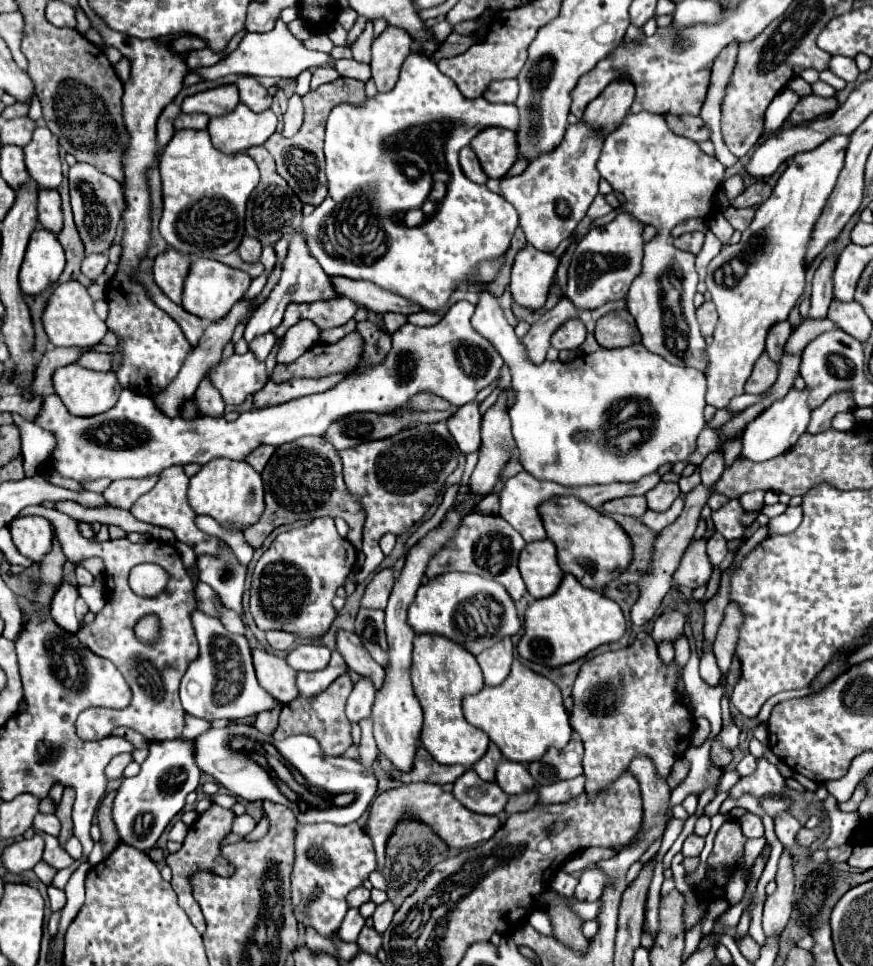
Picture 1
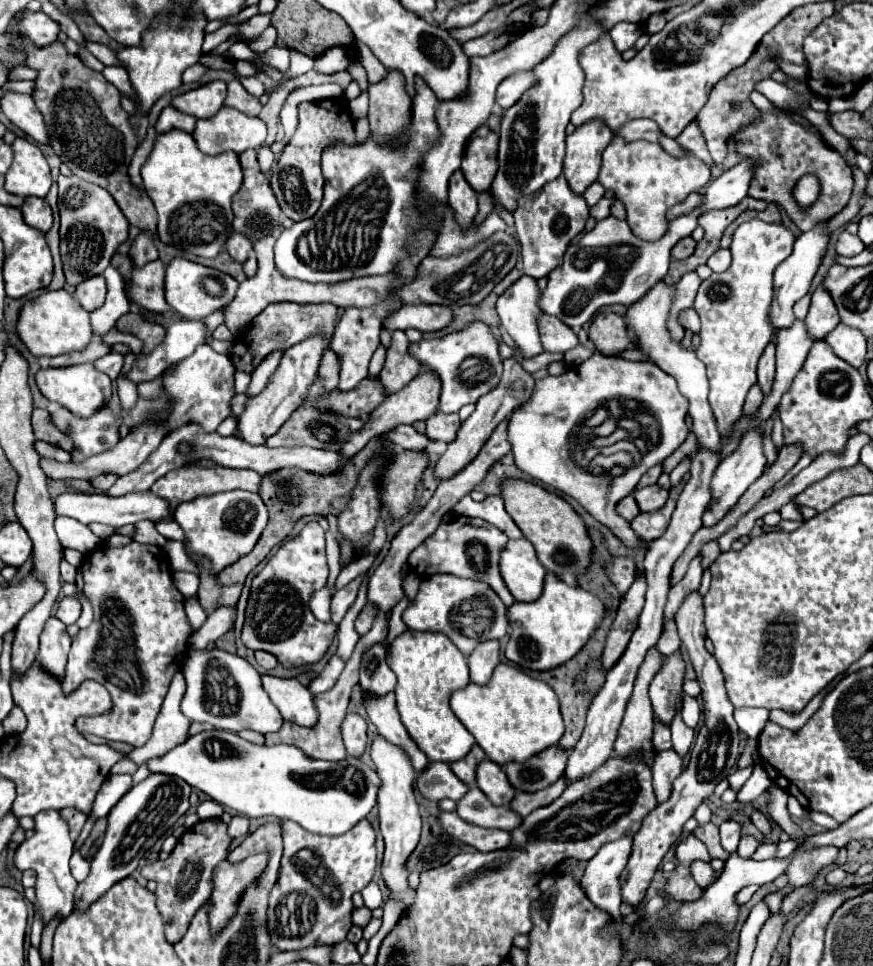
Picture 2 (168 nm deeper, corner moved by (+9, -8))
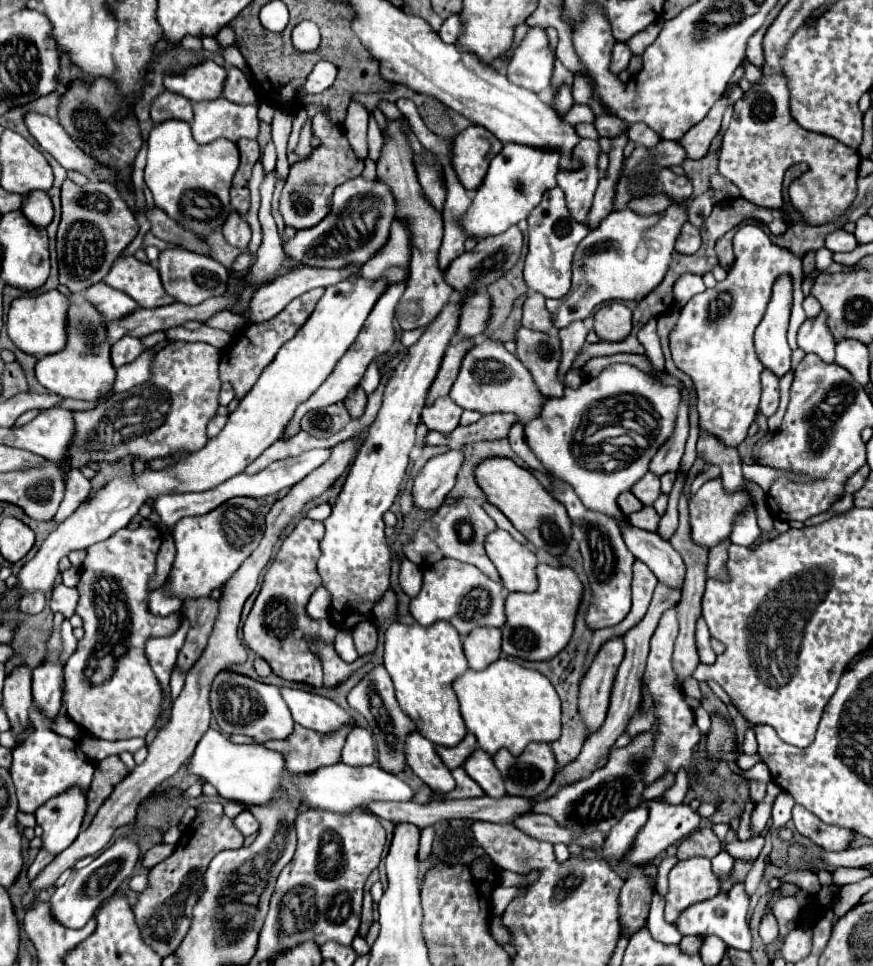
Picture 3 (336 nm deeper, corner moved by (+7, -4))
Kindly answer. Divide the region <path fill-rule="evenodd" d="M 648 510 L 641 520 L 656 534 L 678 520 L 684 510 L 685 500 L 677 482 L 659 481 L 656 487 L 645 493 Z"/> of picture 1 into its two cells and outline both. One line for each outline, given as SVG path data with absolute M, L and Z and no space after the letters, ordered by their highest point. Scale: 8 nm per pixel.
M664 480L645 493L648 510L656 512L667 511L678 496L682 496L678 483Z
M678 496L667 511L656 512L647 510L641 517L642 523L656 532L656 534L659 534L663 529L667 529L672 523L678 520L678 516L681 515L684 510L684 505L684 497Z

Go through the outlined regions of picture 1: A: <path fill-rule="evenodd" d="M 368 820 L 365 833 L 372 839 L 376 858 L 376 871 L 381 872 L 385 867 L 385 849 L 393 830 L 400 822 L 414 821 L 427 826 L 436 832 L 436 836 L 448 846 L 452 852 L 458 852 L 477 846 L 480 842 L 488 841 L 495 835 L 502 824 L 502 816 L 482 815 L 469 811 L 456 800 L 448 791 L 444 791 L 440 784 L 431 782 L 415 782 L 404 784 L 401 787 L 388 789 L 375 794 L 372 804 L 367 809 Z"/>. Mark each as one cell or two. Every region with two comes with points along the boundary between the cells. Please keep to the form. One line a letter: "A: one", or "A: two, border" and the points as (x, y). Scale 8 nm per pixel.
A: one

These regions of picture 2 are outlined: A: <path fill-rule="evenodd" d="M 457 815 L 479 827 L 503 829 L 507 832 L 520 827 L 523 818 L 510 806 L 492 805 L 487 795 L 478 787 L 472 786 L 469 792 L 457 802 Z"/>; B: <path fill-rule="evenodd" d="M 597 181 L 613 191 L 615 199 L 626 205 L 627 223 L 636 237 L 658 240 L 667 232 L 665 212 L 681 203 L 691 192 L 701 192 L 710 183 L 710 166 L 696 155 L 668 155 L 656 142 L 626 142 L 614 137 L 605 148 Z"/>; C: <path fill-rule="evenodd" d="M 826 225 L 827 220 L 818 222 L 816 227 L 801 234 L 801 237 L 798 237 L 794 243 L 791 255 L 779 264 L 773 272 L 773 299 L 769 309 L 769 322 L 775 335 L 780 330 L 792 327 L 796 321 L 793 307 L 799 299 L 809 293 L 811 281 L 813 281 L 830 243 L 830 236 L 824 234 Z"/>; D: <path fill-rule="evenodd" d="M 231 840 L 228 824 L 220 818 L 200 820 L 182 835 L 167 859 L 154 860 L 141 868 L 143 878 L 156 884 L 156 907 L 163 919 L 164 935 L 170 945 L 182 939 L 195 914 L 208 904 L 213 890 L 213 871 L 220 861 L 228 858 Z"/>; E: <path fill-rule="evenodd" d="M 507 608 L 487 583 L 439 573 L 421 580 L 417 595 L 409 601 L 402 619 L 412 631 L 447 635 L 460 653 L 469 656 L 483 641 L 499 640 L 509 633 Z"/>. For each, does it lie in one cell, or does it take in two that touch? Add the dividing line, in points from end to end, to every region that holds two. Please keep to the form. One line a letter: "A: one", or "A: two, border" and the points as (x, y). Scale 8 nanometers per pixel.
A: one
B: one
C: one
D: one
E: one

